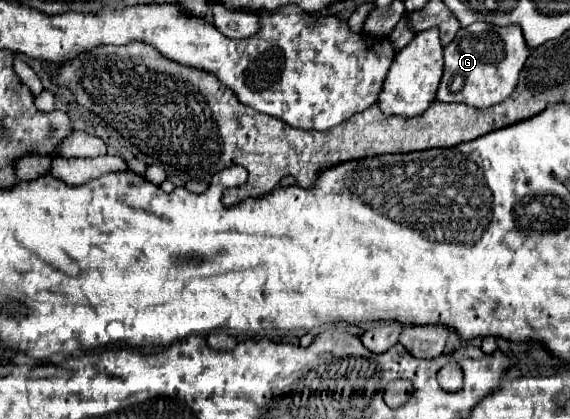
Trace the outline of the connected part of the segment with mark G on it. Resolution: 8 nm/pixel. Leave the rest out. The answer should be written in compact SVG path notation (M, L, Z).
M474 22L460 28L456 38L444 48L444 76L436 100L462 102L474 108L488 108L502 102L516 88L528 54L530 48L518 24L494 26L488 22Z

